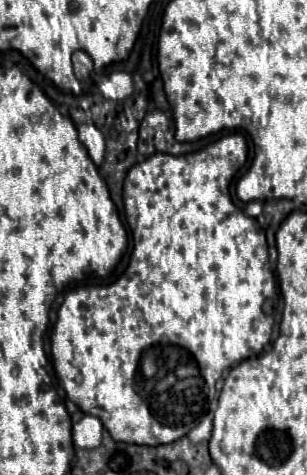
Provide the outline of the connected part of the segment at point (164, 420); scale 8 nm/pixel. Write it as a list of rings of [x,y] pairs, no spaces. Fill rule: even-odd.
[[[225,134],[219,140],[207,144],[205,148],[183,154],[183,156],[171,156],[163,152],[155,152],[147,160],[135,164],[123,184],[123,200],[125,200],[125,216],[127,224],[133,234],[133,252],[131,262],[127,270],[109,286],[81,286],[75,290],[69,290],[65,294],[65,300],[57,312],[57,322],[53,326],[51,334],[51,358],[55,366],[55,376],[67,396],[85,412],[91,416],[97,416],[103,426],[109,430],[111,438],[117,442],[129,442],[129,444],[169,444],[179,438],[183,438],[193,426],[201,422],[201,418],[209,412],[209,400],[217,394],[217,380],[221,378],[223,370],[229,366],[249,358],[253,352],[259,354],[269,344],[271,330],[273,330],[273,314],[267,310],[267,302],[275,296],[275,278],[269,266],[268,246],[259,222],[255,218],[245,216],[229,196],[229,184],[231,178],[237,174],[237,170],[247,160],[247,144],[241,134]]]

